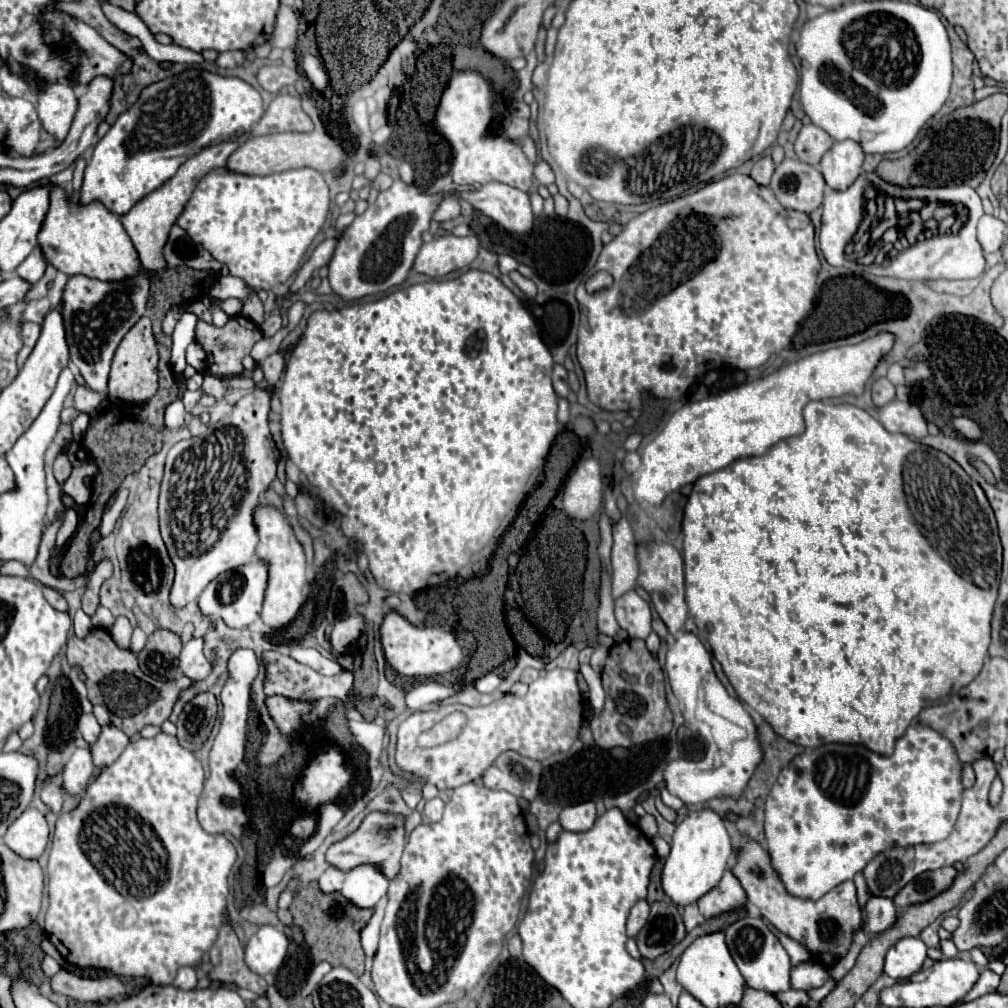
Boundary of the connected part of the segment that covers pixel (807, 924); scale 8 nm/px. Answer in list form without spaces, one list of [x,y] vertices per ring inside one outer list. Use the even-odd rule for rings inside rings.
[[[746,843],[738,855],[736,865],[732,867],[732,873],[740,879],[748,901],[758,907],[760,915],[766,917],[780,933],[792,937],[800,945],[808,949],[812,959],[818,961],[820,955],[830,953],[834,959],[842,959],[850,947],[854,933],[858,929],[864,929],[864,911],[858,905],[856,899],[856,887],[854,881],[844,881],[838,887],[834,887],[830,893],[820,897],[818,901],[804,901],[794,899],[786,893],[782,881],[778,879],[776,871],[770,865],[768,853],[758,843]]]

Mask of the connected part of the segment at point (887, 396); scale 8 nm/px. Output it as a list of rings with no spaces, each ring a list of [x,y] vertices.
[[[878,379],[872,385],[872,401],[876,407],[882,407],[896,399],[896,387],[888,379]]]

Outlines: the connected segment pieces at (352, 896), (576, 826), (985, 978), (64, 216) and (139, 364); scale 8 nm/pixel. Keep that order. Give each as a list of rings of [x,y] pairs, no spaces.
[[[358,865],[346,873],[342,895],[358,907],[374,907],[388,891],[388,877],[376,865]]]
[[[584,801],[580,805],[570,805],[560,813],[560,825],[568,831],[586,831],[594,825],[596,805],[594,801]]]
[[[984,969],[980,973],[978,983],[970,989],[970,993],[962,1001],[964,1003],[970,1003],[970,1001],[974,1001],[974,999],[978,999],[978,997],[982,997],[986,993],[992,993],[992,991],[998,989],[998,983],[1000,983],[1000,977],[996,973],[992,973],[992,969]]]
[[[54,187],[50,193],[50,211],[38,235],[38,245],[46,259],[66,275],[86,275],[100,281],[124,281],[142,273],[140,257],[128,237],[118,215],[110,213],[102,203],[70,205],[66,191]]]
[[[142,317],[128,331],[128,335],[122,339],[122,343],[118,345],[114,353],[110,381],[108,381],[110,397],[116,401],[124,401],[124,403],[146,403],[158,389],[156,365],[158,365],[158,349],[156,349],[156,341],[152,335],[152,325],[148,317]]]

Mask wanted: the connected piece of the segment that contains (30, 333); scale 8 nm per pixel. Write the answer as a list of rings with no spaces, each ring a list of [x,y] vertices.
[[[22,323],[22,341],[24,341],[24,345],[30,351],[36,345],[38,337],[40,337],[40,325],[36,325],[36,323]]]

